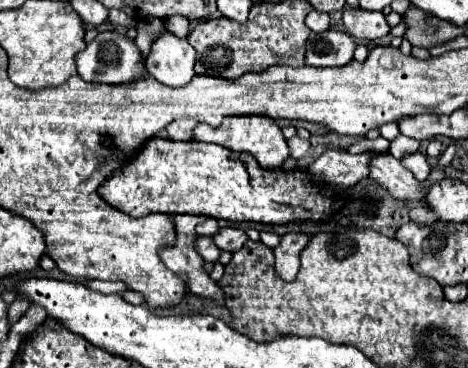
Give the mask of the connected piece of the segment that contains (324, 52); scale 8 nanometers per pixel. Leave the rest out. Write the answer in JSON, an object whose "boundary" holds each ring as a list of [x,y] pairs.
{"boundary":[[[331,29],[323,33],[311,33],[305,61],[311,67],[343,67],[353,61],[355,47],[355,39],[347,33]]]}

